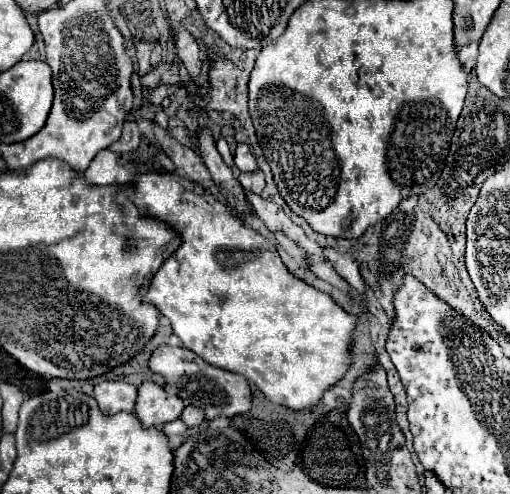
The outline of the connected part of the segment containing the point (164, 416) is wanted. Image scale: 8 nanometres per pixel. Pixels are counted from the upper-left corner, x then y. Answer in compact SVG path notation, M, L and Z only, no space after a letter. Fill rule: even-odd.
M142 382L138 386L138 400L136 400L136 416L140 418L142 426L164 426L180 418L184 404L178 396L168 394L162 386L154 382Z

